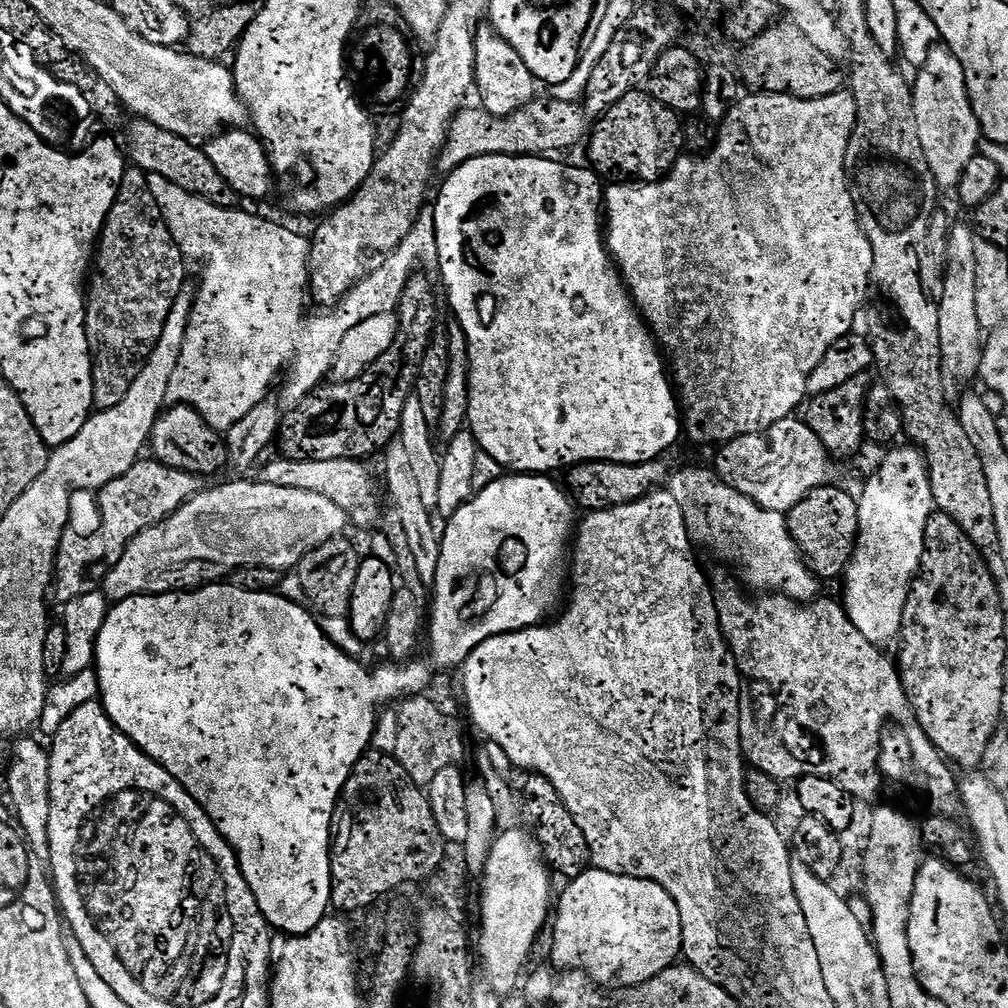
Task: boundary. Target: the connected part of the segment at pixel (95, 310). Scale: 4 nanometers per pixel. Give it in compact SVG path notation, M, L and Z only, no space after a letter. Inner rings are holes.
M135 166L125 167L124 177L118 190L118 198L110 210L100 233L98 251L94 256L94 271L86 288L86 334L92 351L92 373L94 374L93 405L97 409L112 407L121 402L134 380L138 378L150 354L153 353L162 335L166 318L170 315L171 307L178 298L179 291L186 285L184 264L186 257L180 253L180 247L174 242L170 230L163 222L158 222L155 215L140 216L135 220L136 211L140 204L136 196L149 195L148 173Z

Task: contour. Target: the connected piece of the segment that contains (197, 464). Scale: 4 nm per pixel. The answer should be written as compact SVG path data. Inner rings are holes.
M172 404L165 407L154 422L150 439L150 452L160 464L173 468L176 474L189 472L191 476L211 478L228 463L228 446L225 437L202 418L189 404Z

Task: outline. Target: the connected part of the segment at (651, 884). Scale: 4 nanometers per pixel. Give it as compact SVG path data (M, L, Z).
M589 867L587 872L571 877L565 884L568 885L561 896L559 893L554 904L554 915L550 920L550 960L557 969L584 971L597 985L621 984L624 990L631 990L637 984L645 984L650 978L662 974L681 959L684 947L682 914L674 898L658 882L610 874L601 868Z

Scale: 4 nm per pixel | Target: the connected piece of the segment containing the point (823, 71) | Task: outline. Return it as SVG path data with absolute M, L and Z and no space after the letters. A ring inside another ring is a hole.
M777 22L767 28L758 38L743 45L738 68L743 83L760 94L777 96L797 96L803 100L813 100L841 91L846 84L846 76L840 73L841 65L831 60L822 50L814 47L791 22Z

